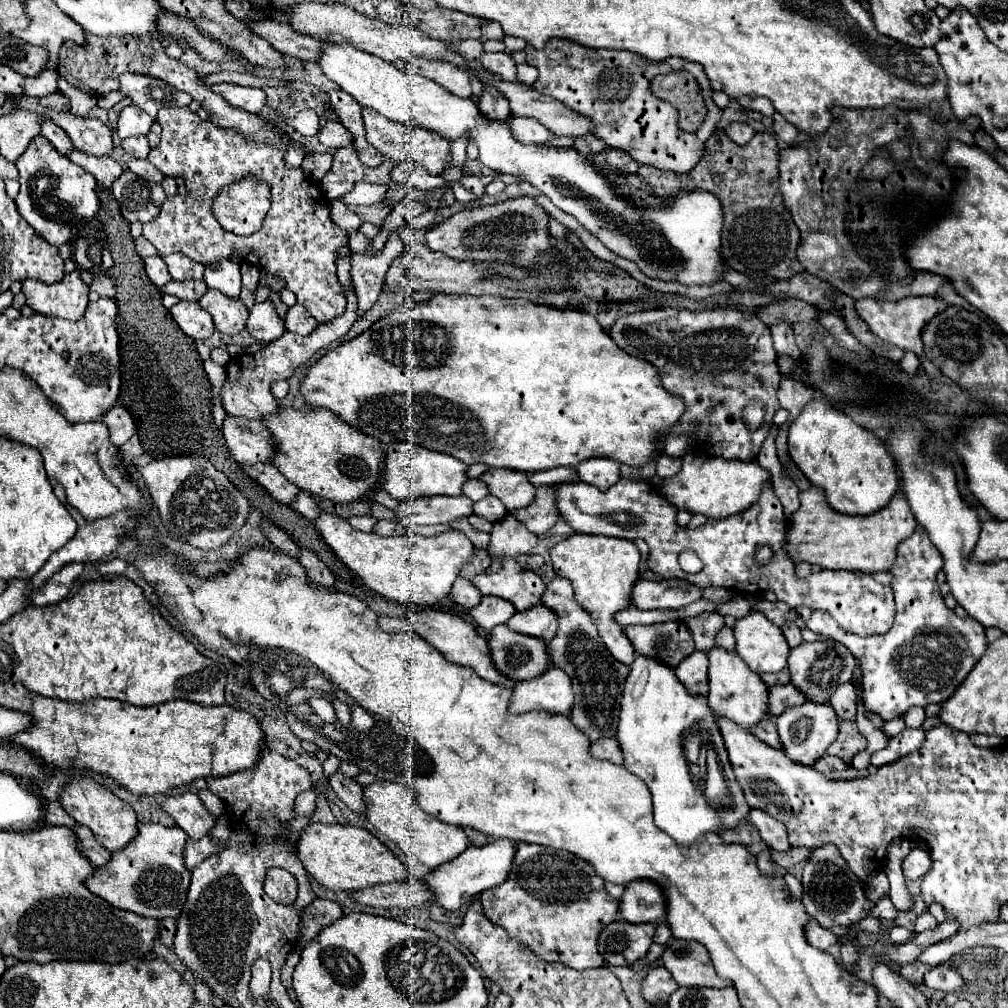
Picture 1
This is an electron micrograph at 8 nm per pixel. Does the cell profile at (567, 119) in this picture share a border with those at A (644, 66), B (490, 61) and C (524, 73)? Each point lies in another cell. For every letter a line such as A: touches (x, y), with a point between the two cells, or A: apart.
A: touches (566, 105)
B: touches (501, 77)
C: touches (524, 83)

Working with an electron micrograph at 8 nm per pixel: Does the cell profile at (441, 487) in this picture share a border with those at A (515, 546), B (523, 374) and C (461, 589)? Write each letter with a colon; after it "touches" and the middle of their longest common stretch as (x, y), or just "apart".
A: apart
B: touches (430, 450)
C: apart

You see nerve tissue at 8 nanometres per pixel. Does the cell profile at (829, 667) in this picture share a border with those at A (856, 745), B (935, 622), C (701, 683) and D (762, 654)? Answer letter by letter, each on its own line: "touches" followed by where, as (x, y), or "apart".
A: apart
B: touches (847, 649)
C: apart
D: touches (787, 658)

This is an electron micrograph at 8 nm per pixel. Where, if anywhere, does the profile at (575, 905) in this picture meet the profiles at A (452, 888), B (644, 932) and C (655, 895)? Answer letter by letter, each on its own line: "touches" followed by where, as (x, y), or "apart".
A: touches (507, 876)
B: touches (597, 942)
C: touches (619, 909)

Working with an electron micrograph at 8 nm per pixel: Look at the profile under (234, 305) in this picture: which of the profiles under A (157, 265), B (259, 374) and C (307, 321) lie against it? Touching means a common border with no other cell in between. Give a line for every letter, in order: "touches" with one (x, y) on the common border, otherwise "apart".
A: apart
B: apart
C: apart

